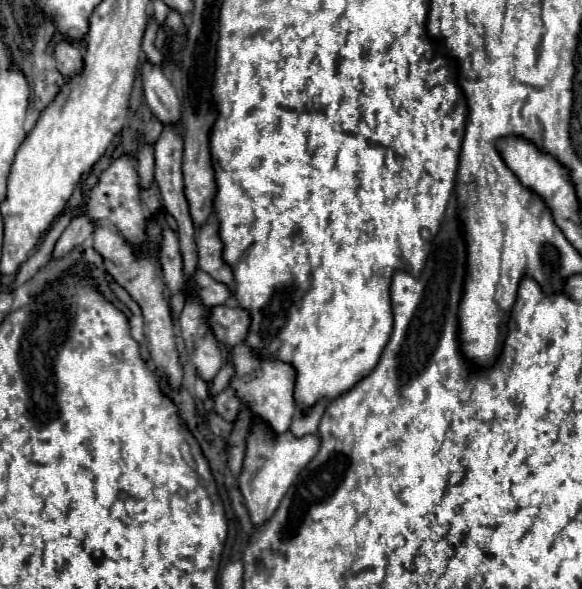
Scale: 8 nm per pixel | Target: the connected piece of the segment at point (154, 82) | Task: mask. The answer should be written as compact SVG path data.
M144 58L140 62L138 72L140 72L140 78L142 78L144 100L150 106L152 114L162 124L178 122L180 120L180 100L176 96L172 82L164 76L162 68L148 62L148 58Z

